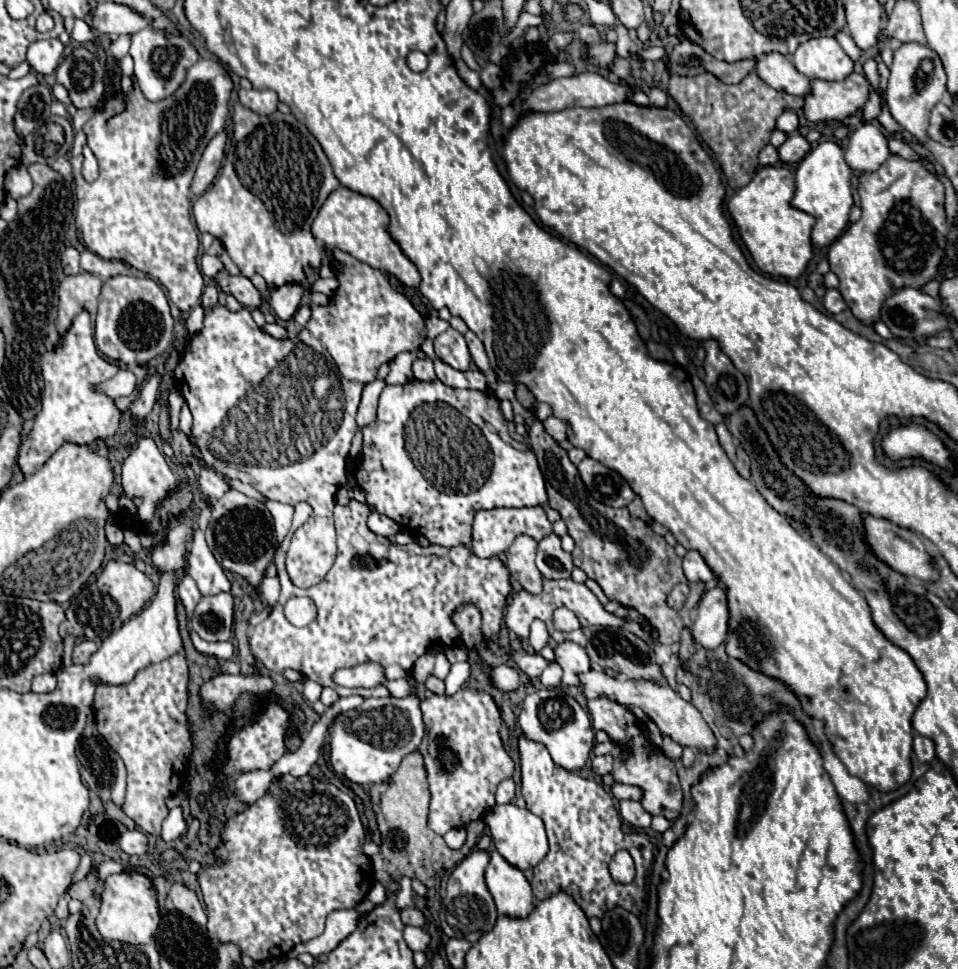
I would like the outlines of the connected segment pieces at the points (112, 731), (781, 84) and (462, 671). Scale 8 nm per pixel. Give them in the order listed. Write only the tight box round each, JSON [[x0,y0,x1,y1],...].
[[94,654,192,836],[756,52,810,96],[446,662,470,696]]

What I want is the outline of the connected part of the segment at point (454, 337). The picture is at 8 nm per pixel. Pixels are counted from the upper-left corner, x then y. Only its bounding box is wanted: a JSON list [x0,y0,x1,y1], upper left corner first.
[434,326,472,370]

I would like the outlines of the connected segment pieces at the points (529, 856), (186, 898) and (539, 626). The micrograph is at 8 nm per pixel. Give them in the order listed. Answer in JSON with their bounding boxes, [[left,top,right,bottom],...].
[[484,804,548,870],[168,882,206,928],[530,620,550,652]]

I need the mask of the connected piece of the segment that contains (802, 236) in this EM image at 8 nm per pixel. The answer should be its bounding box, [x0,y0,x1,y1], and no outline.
[726,166,814,278]

